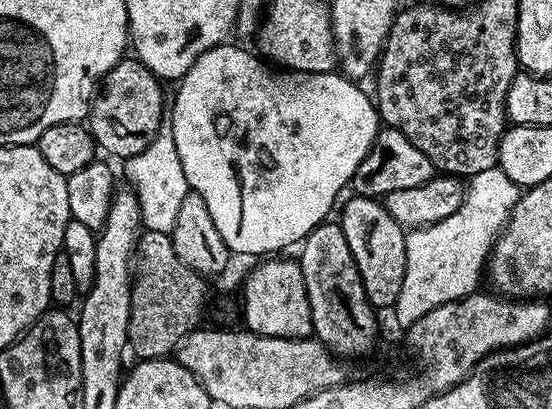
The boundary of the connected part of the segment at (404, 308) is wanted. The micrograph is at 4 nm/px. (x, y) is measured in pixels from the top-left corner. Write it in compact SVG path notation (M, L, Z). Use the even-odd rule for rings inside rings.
M498 165L493 166L469 179L464 200L452 216L407 233L404 284L400 284L400 296L392 307L402 328L408 328L432 308L467 298L479 289L478 281L483 281L494 241L510 221L519 197L520 188Z

